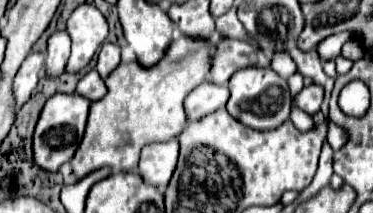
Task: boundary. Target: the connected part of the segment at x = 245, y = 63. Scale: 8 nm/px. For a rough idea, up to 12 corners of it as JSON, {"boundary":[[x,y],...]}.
{"boundary":[[222,39],[212,57],[212,83],[236,71],[270,67],[248,41]]}

